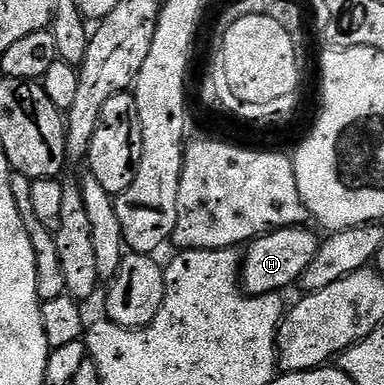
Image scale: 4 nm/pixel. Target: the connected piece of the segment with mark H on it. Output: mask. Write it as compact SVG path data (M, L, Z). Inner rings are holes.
M285 226L283 230L273 230L271 234L254 239L245 247L240 262L240 281L247 295L286 292L293 282L295 285L301 279L302 273L316 260L320 245L319 235L306 229L302 226Z

